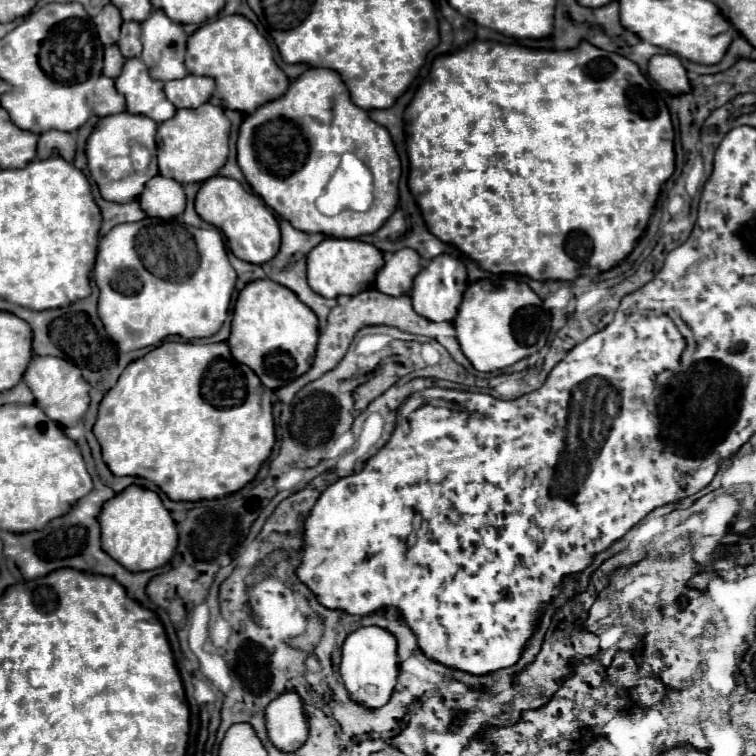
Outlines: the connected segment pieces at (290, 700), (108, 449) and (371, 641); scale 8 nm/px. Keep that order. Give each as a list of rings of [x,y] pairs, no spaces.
[[[294,690],[284,692],[266,708],[266,730],[270,742],[282,752],[296,752],[308,738],[302,700]]]
[[[164,342],[152,352],[148,352],[144,358],[138,358],[126,366],[122,376],[118,378],[116,386],[106,392],[106,396],[100,402],[98,408],[98,418],[94,424],[94,436],[98,444],[102,446],[102,458],[106,466],[112,470],[116,476],[140,476],[150,482],[154,482],[170,500],[214,500],[228,496],[232,492],[238,492],[244,488],[260,470],[260,466],[266,462],[266,458],[272,452],[274,446],[274,420],[272,420],[272,390],[264,388],[260,390],[260,380],[258,376],[244,364],[234,362],[232,354],[228,350],[226,342],[218,344],[194,344],[194,342]]]
[[[368,626],[352,632],[342,646],[342,664],[340,674],[344,686],[350,694],[350,700],[362,704],[368,710],[376,710],[390,700],[390,694],[398,678],[398,652],[396,638],[378,626]]]

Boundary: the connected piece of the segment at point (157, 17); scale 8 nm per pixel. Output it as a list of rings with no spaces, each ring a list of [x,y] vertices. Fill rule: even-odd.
[[[154,10],[142,22],[142,60],[154,80],[176,80],[188,74],[184,66],[186,32],[180,24],[172,22],[162,10]]]

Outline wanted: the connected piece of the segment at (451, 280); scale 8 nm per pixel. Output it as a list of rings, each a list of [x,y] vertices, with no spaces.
[[[450,254],[436,256],[416,278],[412,288],[412,304],[420,316],[426,316],[434,322],[452,322],[458,314],[458,304],[462,302],[462,294],[466,290],[466,266],[452,258]]]

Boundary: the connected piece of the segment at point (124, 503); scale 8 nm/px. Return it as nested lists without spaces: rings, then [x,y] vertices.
[[[128,486],[124,492],[110,498],[98,516],[102,526],[102,548],[118,564],[130,568],[130,572],[144,572],[164,566],[178,544],[176,522],[164,508],[160,496],[140,486]]]

